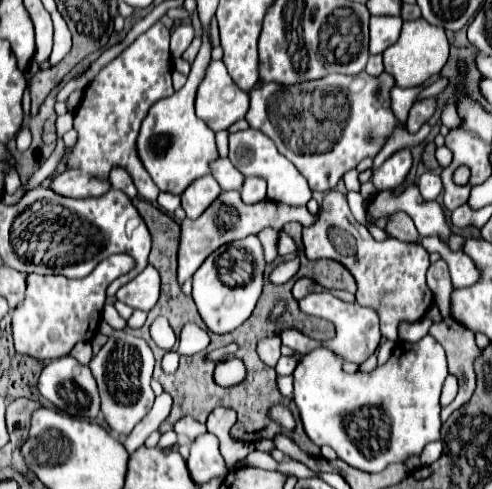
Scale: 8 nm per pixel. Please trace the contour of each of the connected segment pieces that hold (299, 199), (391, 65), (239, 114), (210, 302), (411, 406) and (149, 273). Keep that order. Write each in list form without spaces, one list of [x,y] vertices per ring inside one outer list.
[[[248,128],[248,130],[230,134],[228,136],[228,158],[244,176],[262,176],[268,182],[268,198],[270,200],[286,202],[292,206],[306,206],[308,200],[312,198],[306,178],[302,178],[300,172],[296,170],[296,166],[276,150],[274,142],[258,130]]]
[[[424,18],[418,20],[408,20],[402,26],[402,34],[396,44],[386,48],[382,52],[384,56],[384,70],[396,80],[396,86],[400,88],[414,88],[422,86],[428,78],[438,74],[442,66],[448,60],[448,38],[442,28],[432,26]]]
[[[222,60],[208,64],[206,76],[196,92],[194,108],[196,116],[204,120],[210,130],[226,130],[230,124],[244,118],[248,102],[248,94],[236,88]]]
[[[256,236],[224,244],[204,260],[204,264],[192,276],[192,298],[210,332],[232,332],[252,314],[262,294],[264,266],[262,244]]]
[[[426,334],[420,342],[416,342],[414,360],[406,360],[404,356],[406,352],[402,350],[402,344],[398,344],[392,350],[390,360],[374,372],[346,374],[340,366],[342,360],[328,348],[316,348],[306,354],[294,370],[294,402],[300,410],[308,438],[316,446],[334,448],[338,458],[364,472],[382,472],[390,464],[402,464],[410,456],[420,456],[428,442],[440,440],[440,392],[448,376],[444,348]]]
[[[146,266],[144,272],[140,272],[134,280],[124,284],[118,292],[116,298],[130,308],[138,308],[148,312],[156,302],[160,294],[160,274],[154,266]]]

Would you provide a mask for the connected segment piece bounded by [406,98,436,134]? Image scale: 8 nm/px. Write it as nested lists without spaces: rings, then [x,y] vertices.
[[[428,98],[428,100],[422,100],[422,102],[416,102],[412,108],[410,108],[410,116],[408,116],[408,122],[406,122],[406,130],[408,132],[418,132],[418,128],[434,114],[434,98]]]

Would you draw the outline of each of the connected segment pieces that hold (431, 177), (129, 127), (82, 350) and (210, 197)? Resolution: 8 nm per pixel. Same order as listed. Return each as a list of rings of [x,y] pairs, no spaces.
[[[424,172],[418,180],[418,188],[424,200],[436,200],[438,194],[442,192],[442,180],[434,172]]]
[[[156,22],[140,34],[128,48],[124,48],[112,62],[108,62],[86,86],[82,102],[74,112],[74,130],[78,132],[76,144],[66,154],[70,170],[82,170],[98,180],[108,180],[112,168],[120,166],[130,176],[140,196],[154,202],[160,194],[136,154],[136,138],[140,124],[152,104],[174,94],[172,88],[172,56],[168,50],[170,30]]]
[[[78,342],[76,348],[70,352],[70,356],[74,356],[80,364],[88,364],[92,360],[92,348],[90,342]]]
[[[202,176],[198,180],[194,180],[194,184],[190,184],[190,188],[186,188],[186,192],[182,192],[182,208],[186,212],[188,218],[198,218],[222,192],[222,188],[218,186],[218,182],[212,176]]]

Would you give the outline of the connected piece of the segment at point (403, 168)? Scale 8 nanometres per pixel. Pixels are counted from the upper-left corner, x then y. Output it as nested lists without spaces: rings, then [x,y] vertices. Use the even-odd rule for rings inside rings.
[[[402,148],[394,152],[380,168],[374,170],[372,174],[372,184],[376,188],[386,188],[386,190],[396,190],[402,186],[408,170],[412,166],[412,156],[408,148]]]

